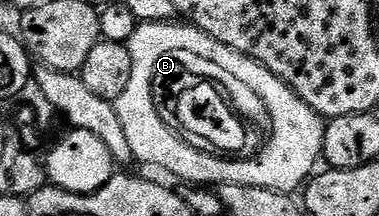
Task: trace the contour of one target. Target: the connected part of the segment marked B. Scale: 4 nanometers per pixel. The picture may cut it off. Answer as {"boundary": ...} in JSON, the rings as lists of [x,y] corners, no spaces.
{"boundary":[[[190,24],[136,25],[129,49],[134,66],[129,88],[121,92],[113,105],[136,163],[156,166],[175,178],[191,182],[187,184],[206,184],[211,188],[245,184],[285,195],[295,192],[291,190],[298,191],[316,173],[315,165],[320,165],[323,157],[325,119],[273,72]]]}

